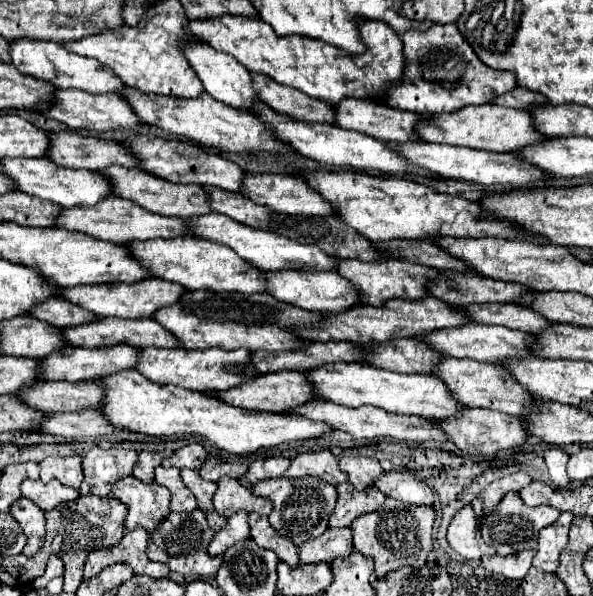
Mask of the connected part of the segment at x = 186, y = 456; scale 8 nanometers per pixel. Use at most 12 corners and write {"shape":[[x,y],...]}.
{"shape":[[188,444],[166,458],[164,466],[200,470],[202,444]]}

